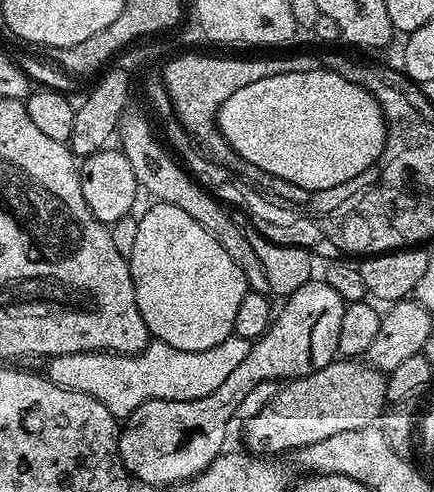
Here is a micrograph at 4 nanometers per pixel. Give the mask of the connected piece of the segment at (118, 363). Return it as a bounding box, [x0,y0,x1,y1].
[45,336,251,420]

